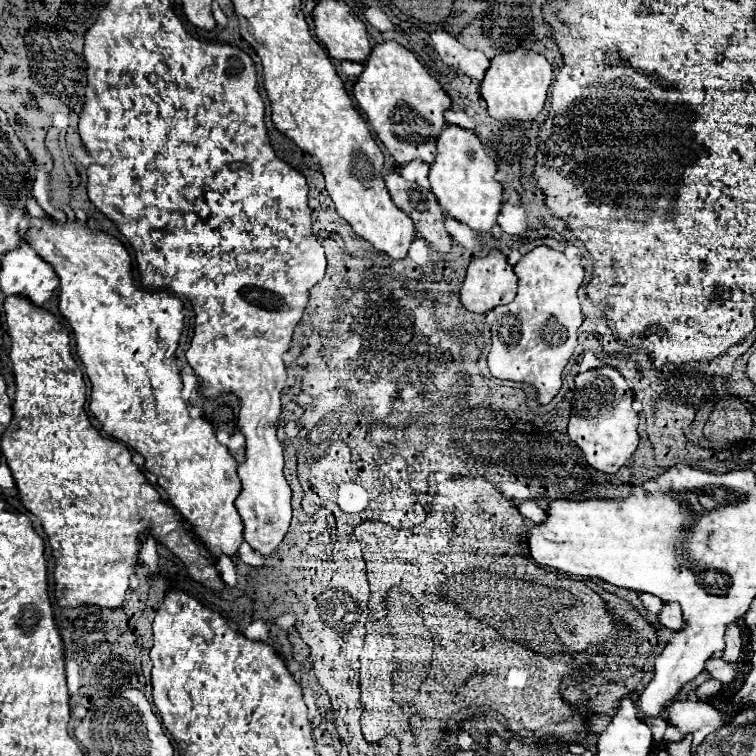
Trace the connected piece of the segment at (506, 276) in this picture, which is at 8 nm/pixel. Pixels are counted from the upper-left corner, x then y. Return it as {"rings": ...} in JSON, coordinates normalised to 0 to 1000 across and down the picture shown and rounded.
{"rings":[[[648,329],[648,335],[643,340],[630,340],[622,345],[616,369],[608,382],[608,398],[614,401],[616,409],[622,409],[627,414],[643,414],[646,409],[651,409],[656,403],[675,401],[683,390],[683,380],[685,380],[685,366],[680,361],[680,353],[672,348],[669,337],[659,329]]]}

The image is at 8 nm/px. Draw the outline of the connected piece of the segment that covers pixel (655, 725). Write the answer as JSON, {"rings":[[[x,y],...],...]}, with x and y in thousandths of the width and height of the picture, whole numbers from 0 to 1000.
{"rings":[[[868,948],[868,954],[857,954],[857,959],[862,959],[862,972],[865,972],[865,980],[873,985],[876,983],[876,975],[878,975],[878,967],[884,962],[884,956],[873,948]]]}

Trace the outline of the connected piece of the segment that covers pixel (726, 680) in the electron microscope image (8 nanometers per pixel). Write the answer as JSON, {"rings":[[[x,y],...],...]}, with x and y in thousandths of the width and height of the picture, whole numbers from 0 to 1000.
{"rings":[[[939,872],[939,874],[937,874],[937,888],[939,888],[939,893],[942,893],[944,898],[950,898],[955,906],[966,906],[966,903],[971,903],[974,896],[976,896],[976,888],[974,888],[966,877],[960,877],[958,872]]]}

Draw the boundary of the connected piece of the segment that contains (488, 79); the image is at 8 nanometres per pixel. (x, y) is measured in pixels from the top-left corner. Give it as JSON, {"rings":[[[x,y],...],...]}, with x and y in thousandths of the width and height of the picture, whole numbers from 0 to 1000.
{"rings":[[[683,65],[659,70],[648,81],[648,91],[638,104],[638,128],[646,136],[646,152],[653,157],[704,160],[720,142],[722,123],[730,107],[730,86],[712,70]]]}

